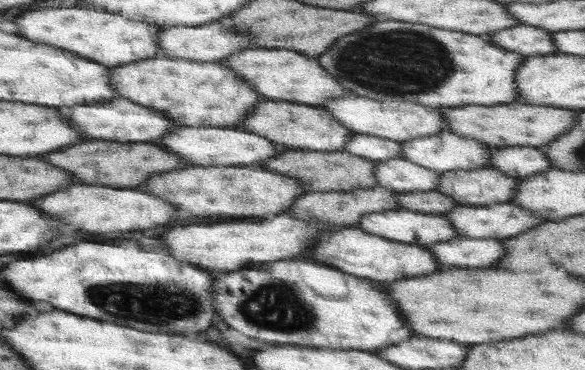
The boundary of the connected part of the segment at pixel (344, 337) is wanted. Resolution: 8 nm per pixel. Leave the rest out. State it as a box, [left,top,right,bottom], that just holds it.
[212,260,412,352]

